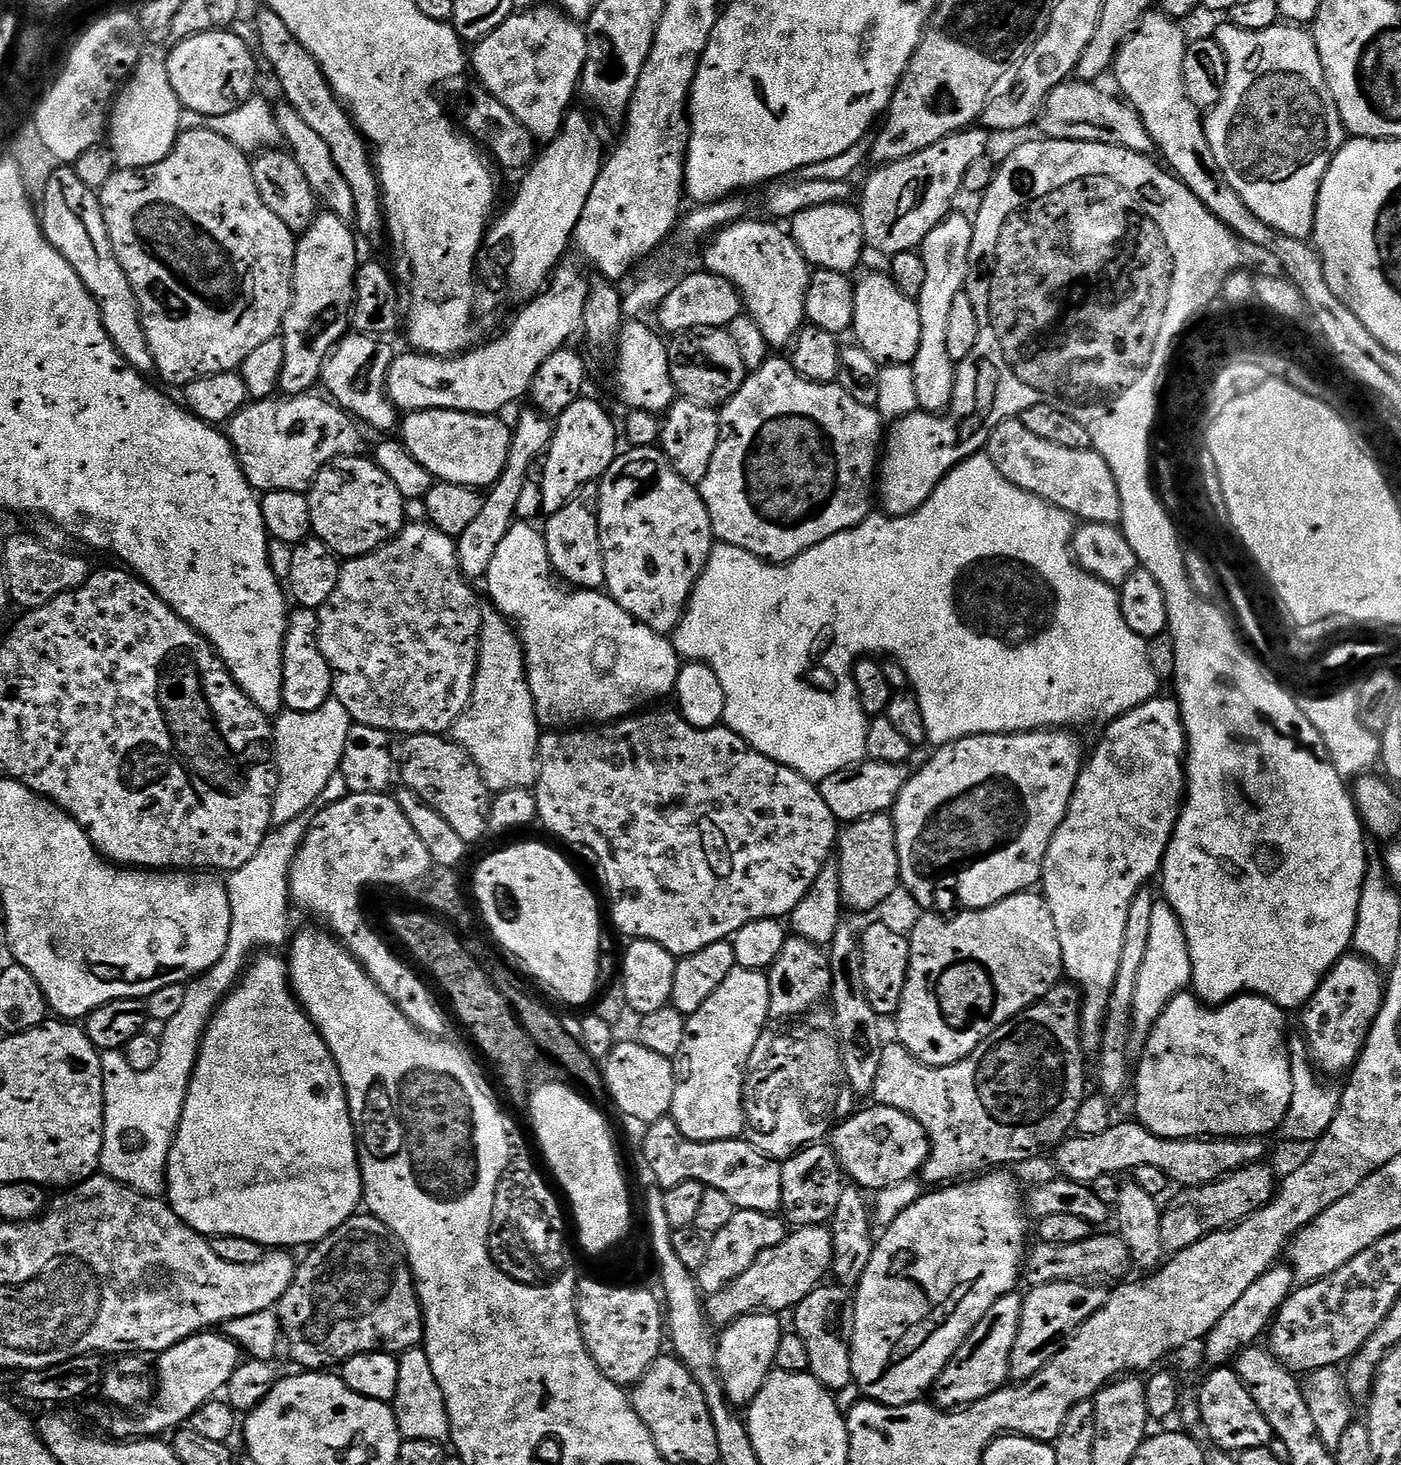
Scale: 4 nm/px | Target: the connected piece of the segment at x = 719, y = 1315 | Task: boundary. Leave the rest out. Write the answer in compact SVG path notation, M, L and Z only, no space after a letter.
M827 1227L796 1228L778 1246L762 1250L750 1270L738 1274L718 1294L703 1301L704 1313L713 1329L723 1330L738 1318L751 1312L770 1312L773 1314L791 1313L808 1295L825 1283L832 1271L832 1233Z

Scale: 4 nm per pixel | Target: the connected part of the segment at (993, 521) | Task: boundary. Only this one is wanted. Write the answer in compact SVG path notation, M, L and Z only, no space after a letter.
M977 454L950 469L928 501L916 512L909 516L873 514L858 527L834 534L834 538L826 538L826 542L806 550L786 564L759 560L738 546L717 543L708 565L694 586L692 597L688 599L688 609L676 627L676 652L685 661L708 664L710 670L718 674L718 682L722 682L722 690L726 690L723 723L729 730L758 750L758 754L793 768L813 782L824 780L830 774L838 774L838 770L859 764L867 757L866 734L870 720L862 710L853 676L856 661L867 656L896 659L906 669L911 691L920 699L922 714L926 718L928 744L932 746L991 732L1060 730L1072 726L1068 724L1088 724L1091 720L1111 722L1148 700L1157 699L1159 692L1156 691L1162 687L1162 681L1154 674L1154 666L1150 666L1148 641L1134 634L1134 630L1126 626L1126 618L1122 618L1119 591L1113 585L1094 578L1077 564L1072 554L1073 535L1074 517L1071 514L1056 508L1048 500L1041 500L1039 496L1014 486L1002 478L998 466L994 466L989 456Z

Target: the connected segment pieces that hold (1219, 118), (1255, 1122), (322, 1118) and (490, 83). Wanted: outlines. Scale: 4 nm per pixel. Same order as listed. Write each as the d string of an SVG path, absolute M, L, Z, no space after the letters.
M1224 22L1224 25L1220 28L1220 33L1218 33L1218 39L1228 59L1226 86L1222 98L1216 104L1216 107L1207 113L1204 122L1204 133L1210 142L1214 162L1218 162L1226 182L1230 182L1230 186L1236 191L1238 198L1242 198L1242 202L1246 204L1250 214L1254 214L1259 220L1266 222L1266 226L1274 226L1274 230L1278 230L1282 234L1290 234L1290 238L1308 240L1316 227L1316 199L1320 193L1320 184L1324 180L1330 162L1336 157L1346 139L1344 123L1334 106L1334 98L1326 86L1322 62L1318 58L1318 50L1311 31L1300 26L1277 26L1251 32L1250 30L1235 28L1231 22Z
M1185 990L1173 998L1170 1006L1162 1010L1156 1019L1155 1026L1148 1033L1144 1044L1144 1057L1140 1060L1140 1069L1134 1072L1134 1088L1136 1084L1136 1116L1135 1119L1145 1128L1162 1138L1171 1140L1190 1140L1193 1138L1268 1138L1272 1131L1279 1129L1286 1118L1286 1110L1290 1110L1292 1101L1292 1058L1288 1055L1288 1024L1284 1021L1285 1009L1280 1008L1266 996L1245 994L1236 996L1219 1006L1201 1004L1191 991Z
M260 954L249 963L245 973L240 978L240 983L228 993L228 997L220 1003L216 1010L215 1016L208 1021L207 1028L204 1029L204 1041L200 1043L200 1053L196 1059L196 1065L192 1071L190 1078L190 1086L186 1094L186 1102L182 1110L182 1118L180 1125L176 1131L176 1137L172 1140L172 1149L168 1155L168 1187L166 1189L166 1203L174 1210L174 1214L178 1214L178 1218L182 1218L182 1222L186 1222L193 1230L199 1232L205 1238L213 1236L233 1236L234 1238L250 1238L250 1242L258 1242L264 1245L268 1250L296 1250L299 1244L308 1244L307 1246L315 1246L320 1241L325 1240L327 1236L334 1230L338 1230L338 1226L342 1226L351 1216L357 1215L358 1209L362 1204L364 1195L364 1187L362 1186L362 1174L360 1173L360 1155L356 1153L356 1131L352 1125L352 1115L350 1114L350 1106L346 1098L346 1090L342 1082L342 1074L338 1070L338 1066L334 1062L334 1058L330 1054L330 1050L326 1046L326 1042L322 1038L322 1034L314 1026L314 1022L309 1018L304 1009L300 1006L300 1001L296 999L291 983L288 979L288 965L283 959L280 960L276 954Z
M555 6L520 10L508 16L506 22L498 26L498 30L486 34L486 38L475 41L473 48L476 49L471 49L470 52L470 68L473 73L476 71L484 91L506 106L536 142L547 142L556 137L564 124L564 117L573 107L572 95L577 95L580 75L584 73L588 53L588 34L585 25Z

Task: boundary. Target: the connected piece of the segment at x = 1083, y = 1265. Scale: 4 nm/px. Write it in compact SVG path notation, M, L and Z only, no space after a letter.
M1112 1234L1112 1236L1092 1236L1089 1240L1087 1240L1087 1238L1081 1238L1072 1244L1046 1244L1036 1242L1027 1249L1022 1261L1022 1280L1028 1288L1046 1286L1054 1282L1070 1282L1071 1280L1084 1282L1089 1278L1096 1278L1092 1276L1109 1276L1112 1282L1120 1282L1127 1277L1124 1275L1126 1275L1128 1271L1133 1271L1133 1268L1132 1255L1129 1254L1126 1242L1119 1234Z

